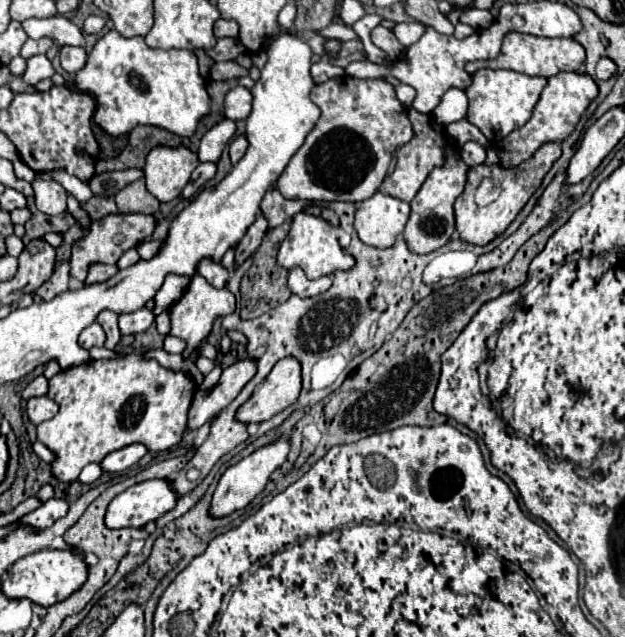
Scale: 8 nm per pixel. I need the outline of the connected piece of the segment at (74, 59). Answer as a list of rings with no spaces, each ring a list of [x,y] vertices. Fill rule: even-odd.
[[[62,46],[60,48],[60,62],[62,62],[62,68],[68,74],[76,74],[86,64],[86,52],[84,52],[84,48],[66,48],[66,46]]]

